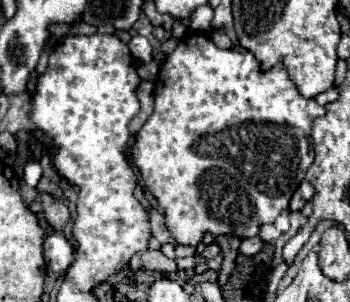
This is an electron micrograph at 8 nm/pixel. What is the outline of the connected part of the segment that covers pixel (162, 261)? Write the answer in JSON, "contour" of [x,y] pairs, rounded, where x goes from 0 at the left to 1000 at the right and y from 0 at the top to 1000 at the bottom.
{"contour":[[[409,828],[409,834],[391,834],[374,854],[369,887],[380,901],[391,901],[391,894],[403,894],[403,874],[409,874],[414,894],[449,894],[449,901],[466,901],[466,907],[506,901],[500,861],[483,861],[460,828]]]}

